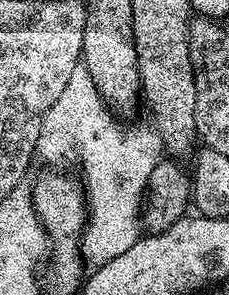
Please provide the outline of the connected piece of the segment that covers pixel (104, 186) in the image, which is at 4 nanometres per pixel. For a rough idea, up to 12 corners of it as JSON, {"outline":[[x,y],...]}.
{"outline":[[76,65],[41,123],[38,160],[79,164],[81,256],[141,237],[150,124],[123,125]]}

